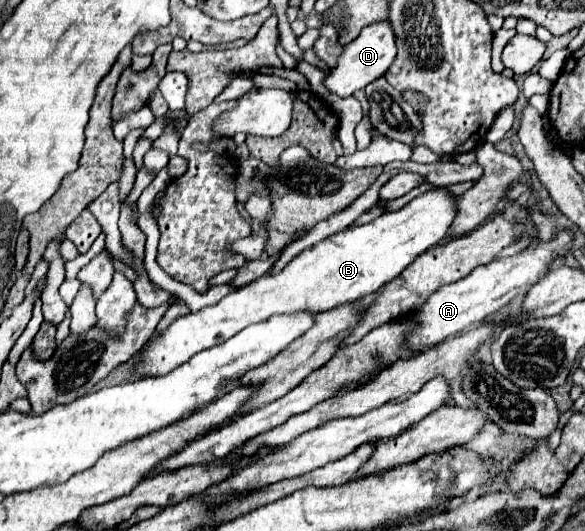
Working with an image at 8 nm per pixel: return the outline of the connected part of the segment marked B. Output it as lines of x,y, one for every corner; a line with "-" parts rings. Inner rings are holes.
435,188
419,194
401,210
383,212
383,216
363,226
351,226
341,230
309,250
303,250
293,258
279,274
265,274
251,284
231,292
219,304
203,308
195,314
179,316
167,330
149,342
137,362
137,376
159,376
171,372
179,364
187,362
197,352
217,346
235,336
253,322
267,320
273,314
295,312
309,308
311,312
325,312
345,302
369,296
381,286
397,278
417,256
429,248
439,246
457,216
457,200
449,188

